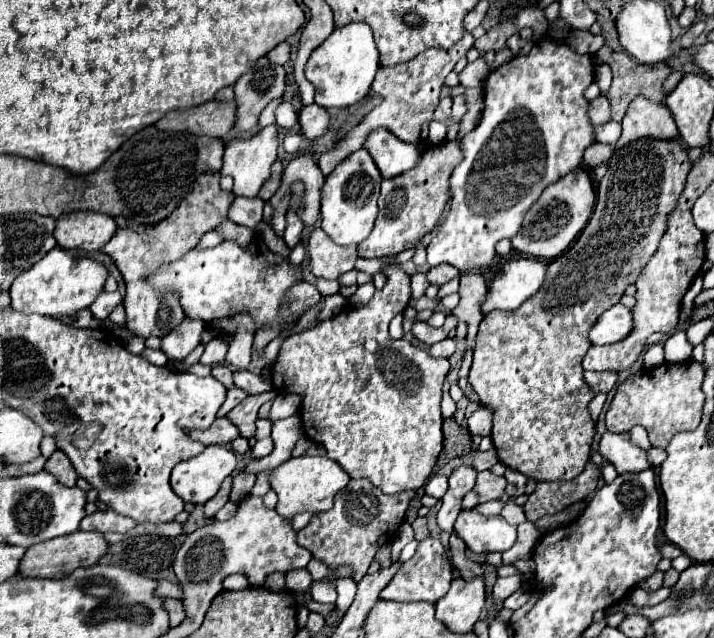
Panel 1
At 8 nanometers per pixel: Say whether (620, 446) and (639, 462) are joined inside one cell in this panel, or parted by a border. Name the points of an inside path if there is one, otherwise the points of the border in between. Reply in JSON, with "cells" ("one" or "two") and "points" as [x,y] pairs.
{"cells":"one","points":[[638,463]]}

